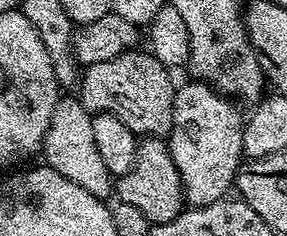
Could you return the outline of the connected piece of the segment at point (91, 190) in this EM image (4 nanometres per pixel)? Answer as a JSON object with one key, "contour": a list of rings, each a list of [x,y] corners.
{"contour":[[[58,99],[49,129],[43,145],[44,163],[50,168],[59,170],[63,178],[71,178],[75,186],[83,186],[87,194],[95,194],[102,198],[108,197],[114,191],[115,178],[107,170],[107,165],[95,147],[95,134],[91,131],[93,116],[81,105],[80,99]]]}

